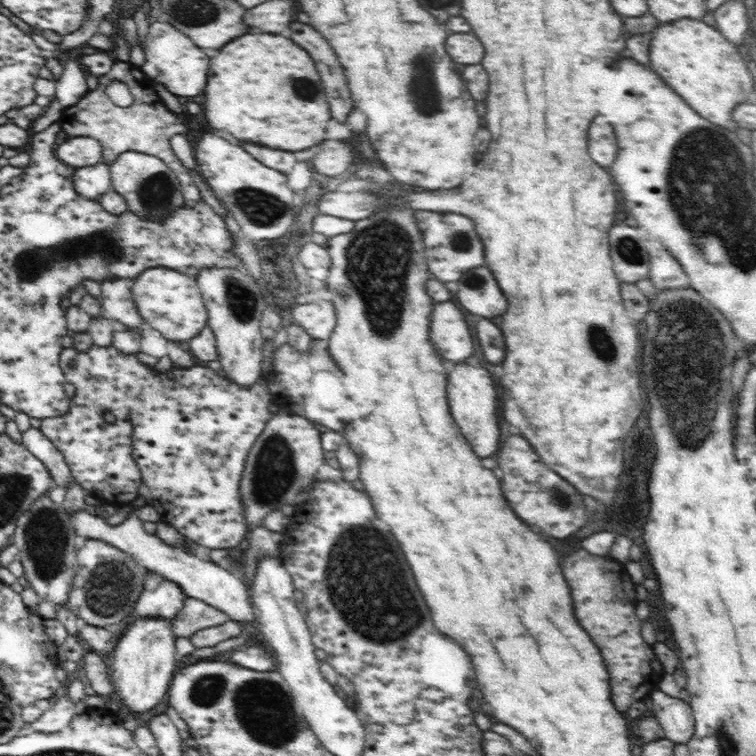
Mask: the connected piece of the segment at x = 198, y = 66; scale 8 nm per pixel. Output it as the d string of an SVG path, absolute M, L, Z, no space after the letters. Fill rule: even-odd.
M156 22L150 24L147 35L145 36L145 63L139 68L148 76L148 78L156 78L158 82L162 82L172 94L176 96L200 96L206 88L206 80L208 80L208 56L194 46L194 42L187 35L178 32L175 26L164 24L164 22ZM158 68L166 68L166 74L160 74Z

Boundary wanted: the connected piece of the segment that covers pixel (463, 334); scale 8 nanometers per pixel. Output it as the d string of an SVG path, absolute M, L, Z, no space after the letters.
M440 302L432 308L430 343L444 363L460 363L474 354L471 329L456 304Z

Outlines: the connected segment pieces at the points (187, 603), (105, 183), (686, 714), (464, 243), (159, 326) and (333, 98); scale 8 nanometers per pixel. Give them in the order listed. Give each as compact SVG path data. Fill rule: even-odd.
M187 598L184 599L178 614L171 619L171 624L173 624L173 634L177 638L190 638L194 632L202 628L220 626L230 620L226 612L201 600Z
M102 162L75 168L72 174L72 183L76 191L88 199L96 199L111 188L109 165Z
M659 688L651 690L653 713L664 730L666 739L676 744L687 744L694 734L695 720L691 706L680 697L672 698Z
M418 210L414 212L416 224L422 230L424 244L426 246L426 262L428 270L434 274L440 282L458 282L466 270L484 265L484 248L480 238L476 238L476 230L470 222L470 218L451 212L432 212Z
M169 268L144 270L144 274L140 274L131 287L136 308L142 319L146 320L154 330L162 332L170 343L178 344L188 342L195 338L196 334L200 334L204 326L207 326L209 318L205 301L196 286L196 278L187 276L182 270L180 272Z
M294 22L290 26L290 30L292 30L292 40L296 44L302 44L302 48L308 50L308 54L316 62L316 68L318 68L320 78L322 78L324 88L326 88L326 98L330 104L332 118L340 124L346 122L354 104L350 100L350 92L346 86L344 68L340 66L336 54L332 52L328 42L312 26Z

